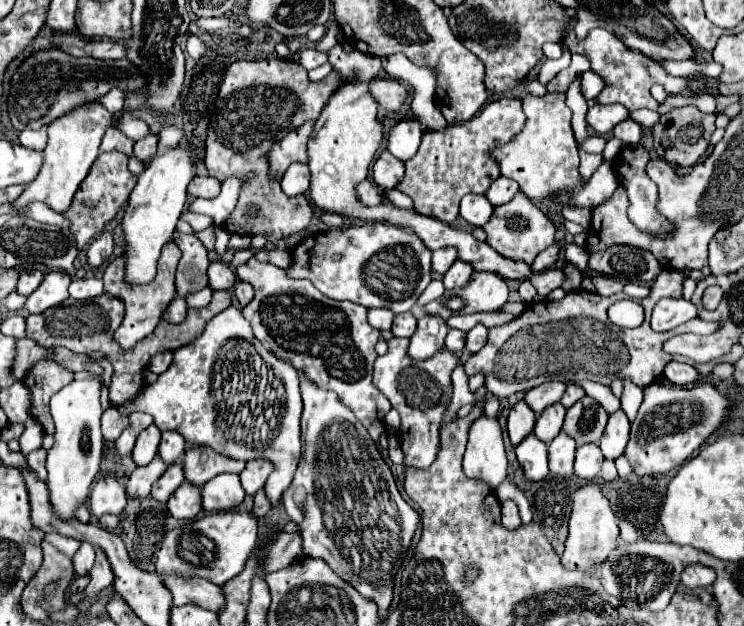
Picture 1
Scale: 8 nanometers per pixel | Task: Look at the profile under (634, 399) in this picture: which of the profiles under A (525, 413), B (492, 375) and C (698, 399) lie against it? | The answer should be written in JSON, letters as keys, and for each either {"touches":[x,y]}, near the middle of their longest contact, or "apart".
{"A":"apart","B":{"touches":[632,381]},"C":{"touches":[639,406]}}

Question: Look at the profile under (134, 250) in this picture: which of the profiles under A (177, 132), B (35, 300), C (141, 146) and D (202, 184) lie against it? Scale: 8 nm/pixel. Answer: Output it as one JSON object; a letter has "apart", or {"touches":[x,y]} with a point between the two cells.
{"A":{"touches":[169,146]},"B":"apart","C":{"touches":[151,158]},"D":{"touches":[187,187]}}

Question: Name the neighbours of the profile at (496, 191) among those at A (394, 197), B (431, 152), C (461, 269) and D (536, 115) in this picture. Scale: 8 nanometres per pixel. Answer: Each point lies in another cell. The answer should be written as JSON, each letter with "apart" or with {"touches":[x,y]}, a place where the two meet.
{"A":"apart","B":{"touches":[491,184]},"C":"apart","D":{"touches":[512,179]}}

